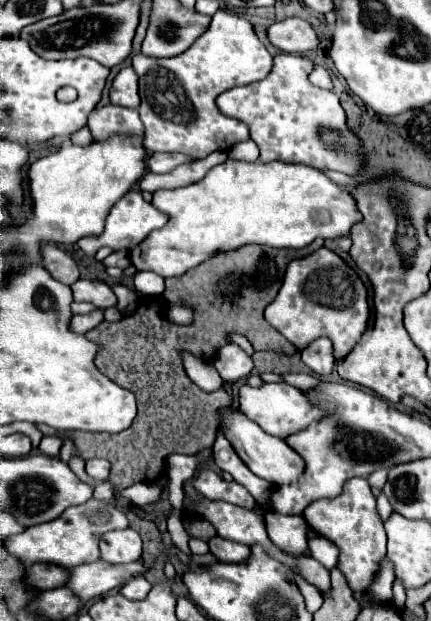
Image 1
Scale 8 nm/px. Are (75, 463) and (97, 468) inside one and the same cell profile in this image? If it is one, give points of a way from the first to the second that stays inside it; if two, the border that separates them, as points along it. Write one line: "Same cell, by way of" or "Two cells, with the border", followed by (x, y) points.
Two cells, with the border (86, 461), (86, 473), (88, 473), (88, 475), (98, 483)

